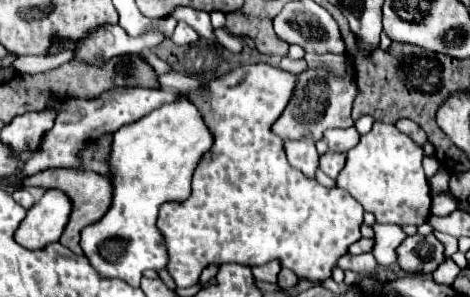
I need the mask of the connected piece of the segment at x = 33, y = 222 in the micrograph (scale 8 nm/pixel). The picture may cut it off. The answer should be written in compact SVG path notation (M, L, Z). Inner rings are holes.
M48 189L20 223L16 241L20 241L20 245L28 249L40 249L48 243L58 241L68 223L70 211L72 203L68 195L56 189Z

